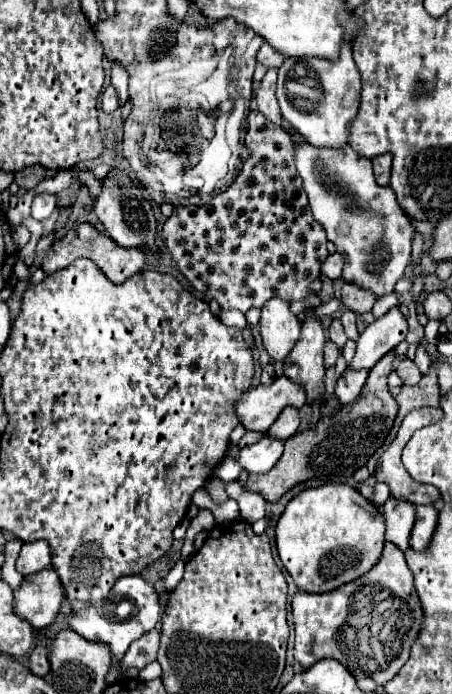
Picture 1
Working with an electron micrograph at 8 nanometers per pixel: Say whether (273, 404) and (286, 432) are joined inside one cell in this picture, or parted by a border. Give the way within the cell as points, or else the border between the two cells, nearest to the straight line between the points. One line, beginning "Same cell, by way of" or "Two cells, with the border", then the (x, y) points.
Two cells, with the border (267, 433), (284, 409), (293, 407), (298, 411)

